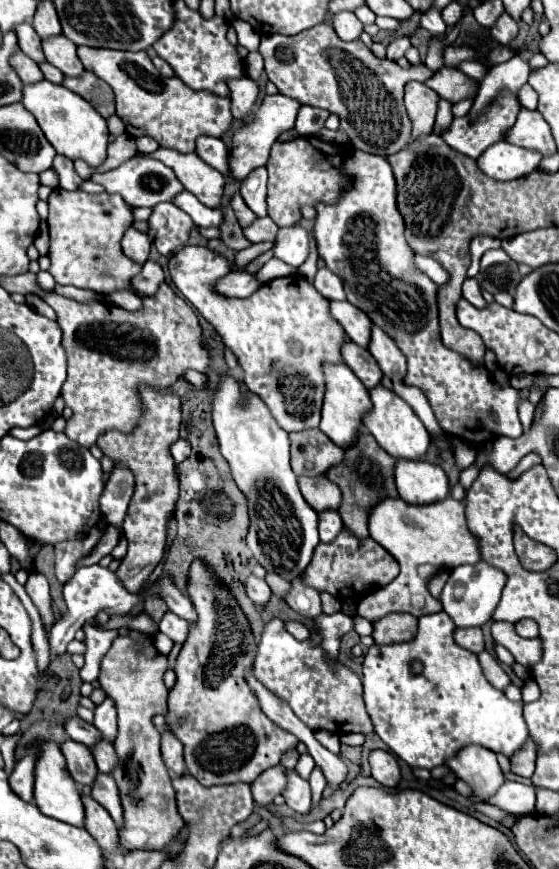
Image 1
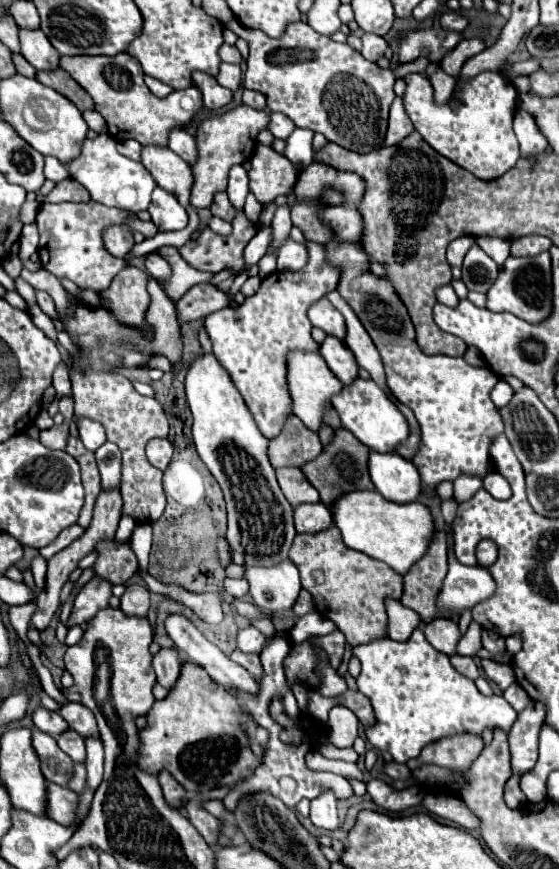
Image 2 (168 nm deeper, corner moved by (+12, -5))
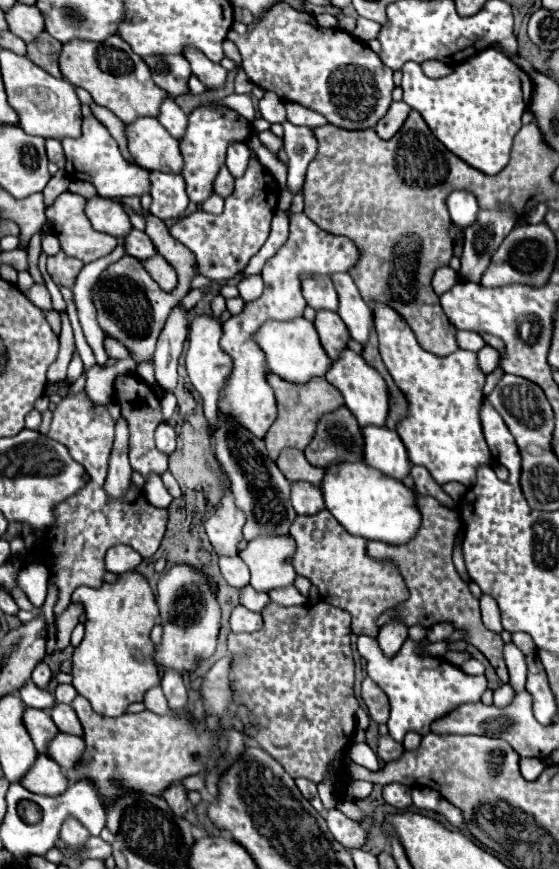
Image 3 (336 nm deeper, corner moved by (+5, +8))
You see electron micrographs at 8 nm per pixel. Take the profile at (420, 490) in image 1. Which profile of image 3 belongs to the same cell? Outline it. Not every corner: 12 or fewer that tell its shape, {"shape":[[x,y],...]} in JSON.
{"shape":[[366,426],[364,460],[404,480],[410,458],[394,430]]}

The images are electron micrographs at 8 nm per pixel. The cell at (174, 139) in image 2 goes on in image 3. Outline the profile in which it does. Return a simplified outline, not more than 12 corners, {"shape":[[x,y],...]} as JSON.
{"shape":[[164,100],[158,122],[182,138],[188,116],[174,100]]}

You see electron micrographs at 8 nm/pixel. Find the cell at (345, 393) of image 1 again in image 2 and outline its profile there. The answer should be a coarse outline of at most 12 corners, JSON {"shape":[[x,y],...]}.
{"shape":[[319,353],[287,355],[293,413],[323,425],[329,397],[341,391]]}

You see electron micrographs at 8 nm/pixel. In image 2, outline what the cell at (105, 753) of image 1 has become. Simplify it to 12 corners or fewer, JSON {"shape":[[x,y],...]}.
{"shape":[[71,729],[57,737],[57,745],[75,763],[85,761],[85,741]]}

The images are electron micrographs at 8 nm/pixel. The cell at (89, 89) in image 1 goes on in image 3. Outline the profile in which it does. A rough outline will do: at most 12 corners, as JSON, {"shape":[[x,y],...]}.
{"shape":[[46,32],[28,44],[28,58],[52,76],[62,44]]}

